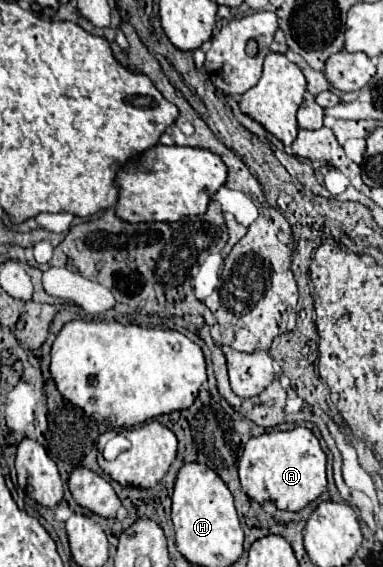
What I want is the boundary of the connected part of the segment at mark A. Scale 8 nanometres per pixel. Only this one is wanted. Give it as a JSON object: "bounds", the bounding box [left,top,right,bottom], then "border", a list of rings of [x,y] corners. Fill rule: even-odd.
{"bounds":[237,428,327,512],"border":[[[293,428],[253,436],[243,448],[237,469],[241,486],[251,500],[259,504],[271,502],[285,512],[299,512],[327,488],[325,464],[327,456],[313,432],[309,428]]]}

